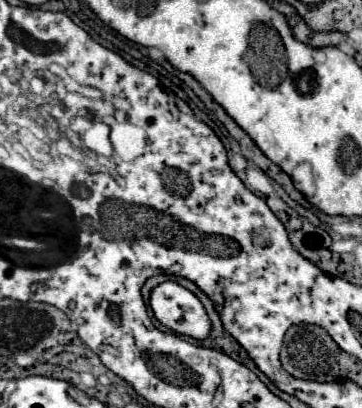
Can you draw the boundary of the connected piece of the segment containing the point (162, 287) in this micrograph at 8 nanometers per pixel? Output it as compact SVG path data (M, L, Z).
M164 281L150 293L154 317L174 333L204 339L210 333L210 319L194 293L176 281Z

